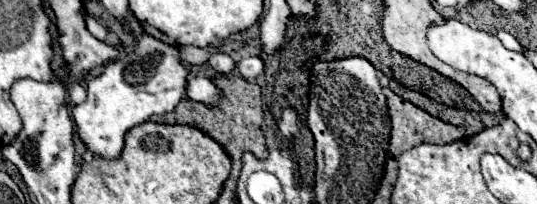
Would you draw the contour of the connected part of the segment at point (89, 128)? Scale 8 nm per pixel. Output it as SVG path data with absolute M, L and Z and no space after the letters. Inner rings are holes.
M144 33L138 43L134 45L134 51L124 55L122 59L110 61L104 69L104 73L88 83L88 99L82 105L76 105L72 109L76 129L80 133L82 143L88 147L90 153L102 155L108 159L116 159L124 147L124 135L128 129L148 121L150 115L162 115L176 109L176 105L186 97L186 83L190 77L190 69L184 67L180 59L180 51L164 41L156 41L156 37Z

